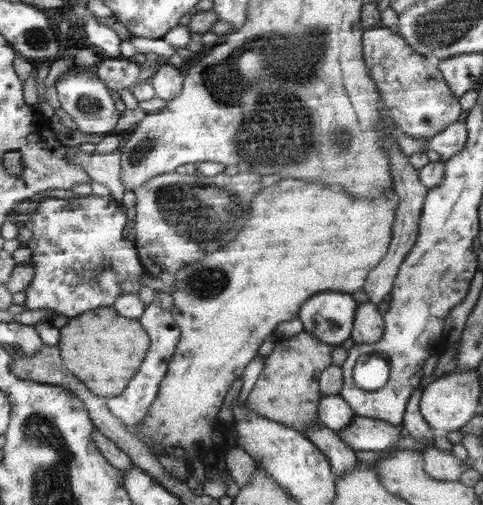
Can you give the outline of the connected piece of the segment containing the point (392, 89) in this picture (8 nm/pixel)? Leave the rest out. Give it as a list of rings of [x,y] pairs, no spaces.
[[[382,22],[363,32],[364,63],[381,93],[394,126],[412,138],[429,139],[440,134],[462,116],[458,97],[450,90],[435,61],[417,54],[399,34],[382,26]]]

